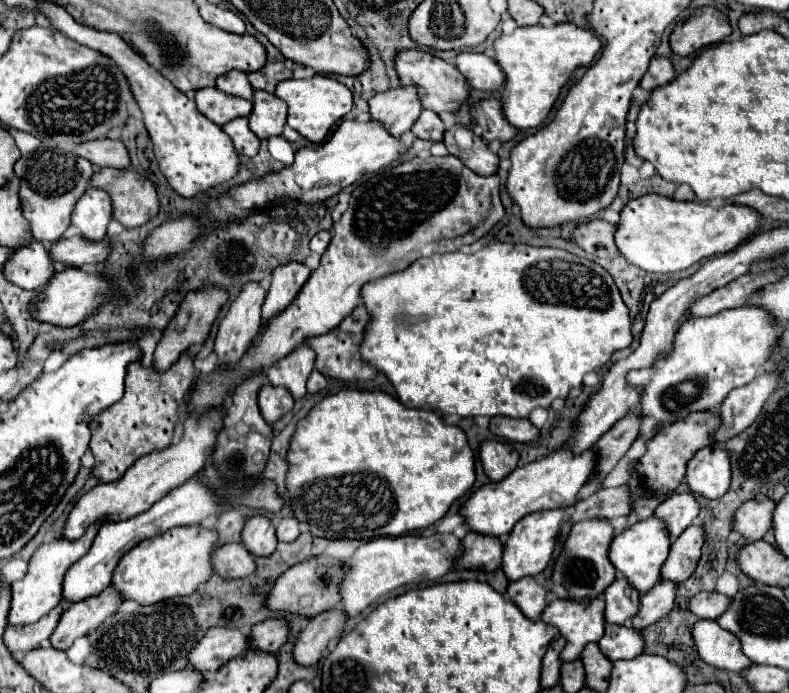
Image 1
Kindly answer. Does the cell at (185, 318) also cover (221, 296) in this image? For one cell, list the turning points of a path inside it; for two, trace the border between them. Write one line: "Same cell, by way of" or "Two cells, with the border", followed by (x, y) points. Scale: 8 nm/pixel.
Same cell, by way of (182, 314)

